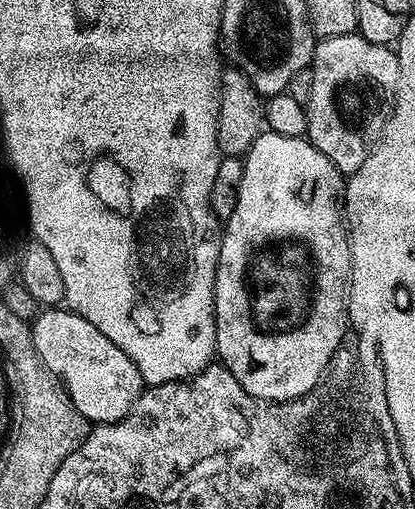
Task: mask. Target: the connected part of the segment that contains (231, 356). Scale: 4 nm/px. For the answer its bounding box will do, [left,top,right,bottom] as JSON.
[214,130,350,400]

